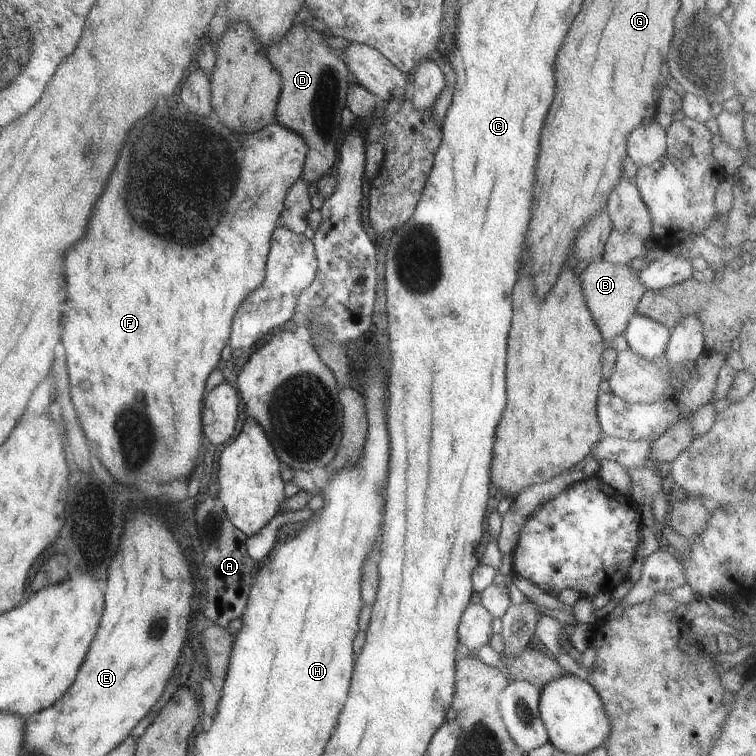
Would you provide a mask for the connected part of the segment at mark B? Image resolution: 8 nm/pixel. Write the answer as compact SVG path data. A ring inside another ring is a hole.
M602 258L591 261L580 273L581 290L591 318L602 334L603 341L609 342L614 336L622 334L632 313L636 312L637 301L646 291L638 279L638 271L627 265L616 265Z

